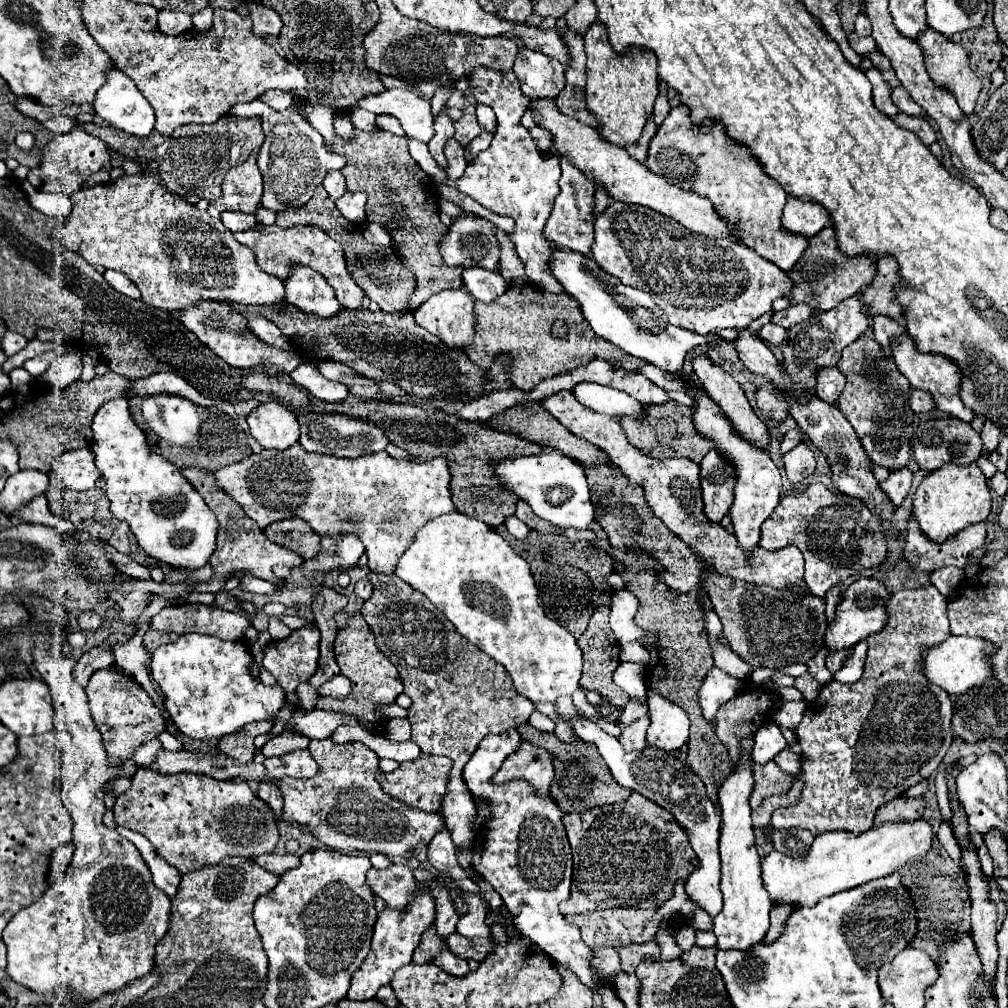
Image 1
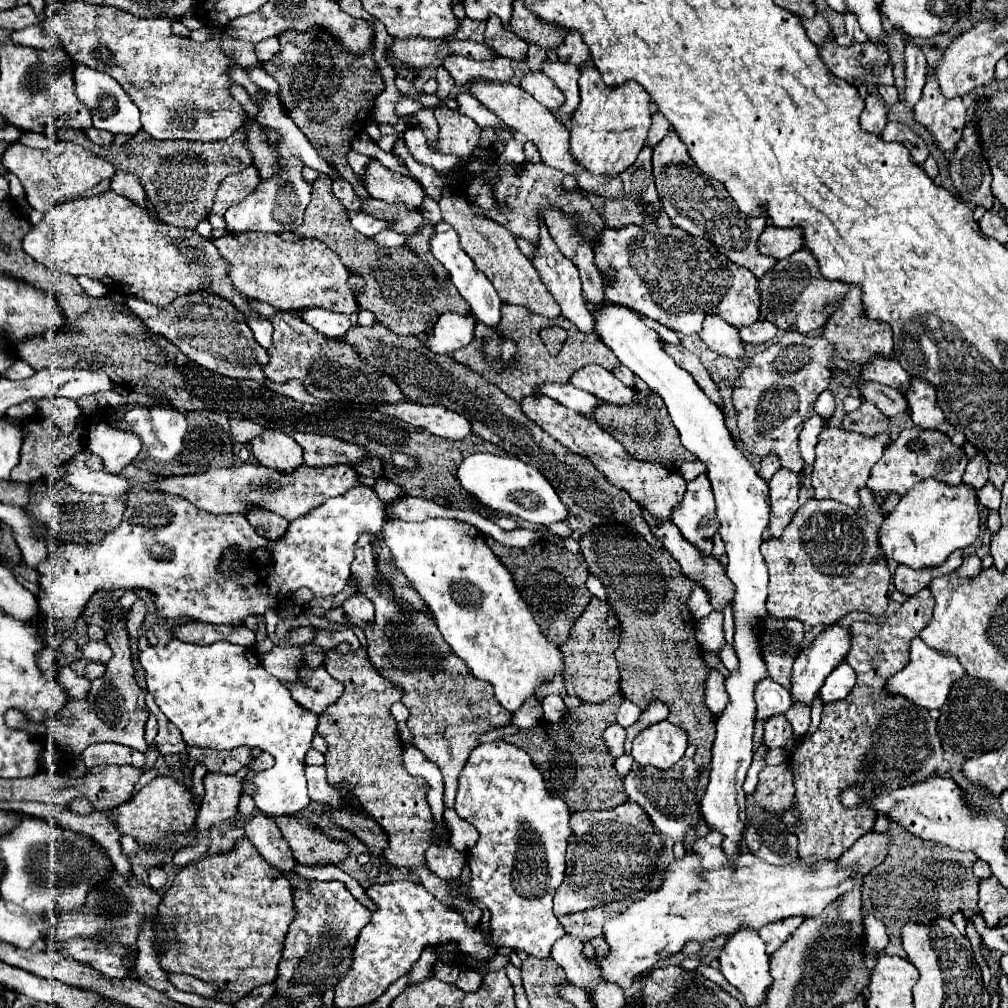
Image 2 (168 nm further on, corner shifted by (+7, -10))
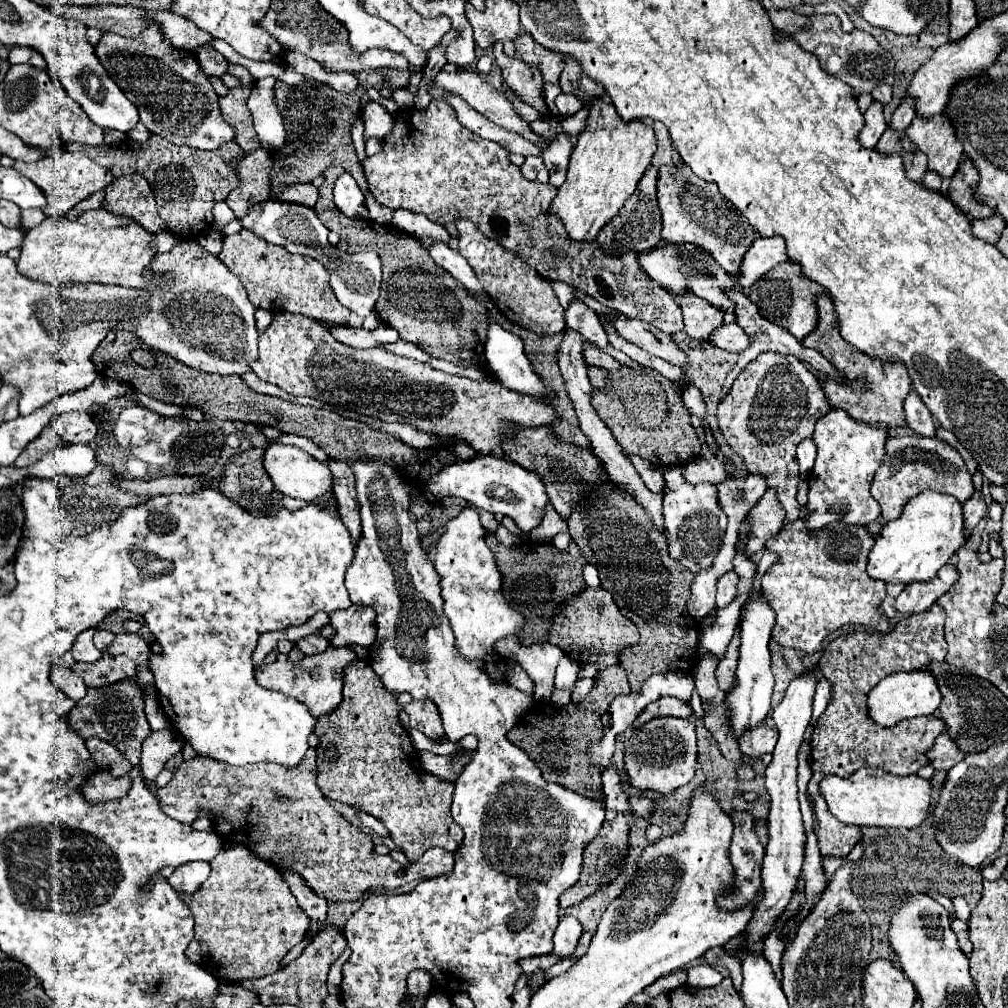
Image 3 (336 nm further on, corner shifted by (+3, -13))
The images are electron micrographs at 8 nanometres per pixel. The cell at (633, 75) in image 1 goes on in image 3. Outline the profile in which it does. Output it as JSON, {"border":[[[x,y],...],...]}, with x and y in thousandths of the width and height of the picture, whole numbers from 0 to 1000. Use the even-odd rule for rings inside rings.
{"border":[[[598,98],[586,100],[580,132],[568,146],[563,180],[555,186],[553,195],[545,203],[545,211],[555,215],[564,237],[590,239],[592,231],[614,211],[628,193],[634,178],[646,166],[652,138],[646,126],[636,120],[620,122],[606,102]]]}

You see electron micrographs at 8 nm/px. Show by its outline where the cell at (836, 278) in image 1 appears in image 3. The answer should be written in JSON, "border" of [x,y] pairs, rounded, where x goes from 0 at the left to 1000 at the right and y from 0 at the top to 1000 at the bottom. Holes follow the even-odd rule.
{"border":[[[785,259],[771,263],[759,275],[749,279],[743,291],[745,299],[755,307],[755,311],[759,311],[763,318],[783,326],[783,330],[787,330],[787,334],[791,336],[797,336],[799,330],[805,330],[807,322],[811,322],[811,305],[807,303],[807,295],[816,289],[813,283],[807,283],[807,279],[803,279],[801,275],[795,275],[795,265],[785,263]]]}

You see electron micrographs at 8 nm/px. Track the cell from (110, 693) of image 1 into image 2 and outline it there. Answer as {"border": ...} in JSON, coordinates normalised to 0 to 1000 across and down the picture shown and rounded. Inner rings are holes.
{"border":[[[68,661],[59,663],[59,671],[57,671],[57,673],[59,673],[59,677],[66,683],[66,687],[68,687],[72,692],[78,692],[78,694],[86,692],[88,685],[90,685],[90,675],[72,669],[72,665],[70,665]]]}

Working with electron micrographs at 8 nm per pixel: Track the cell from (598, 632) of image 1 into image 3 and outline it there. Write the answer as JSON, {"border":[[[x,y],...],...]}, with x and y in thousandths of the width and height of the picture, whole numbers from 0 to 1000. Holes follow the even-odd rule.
{"border":[[[580,582],[578,588],[566,592],[563,602],[559,602],[553,612],[549,612],[549,622],[545,624],[545,638],[557,642],[561,650],[568,652],[572,658],[590,658],[594,668],[612,658],[616,644],[632,638],[632,622],[628,616],[616,610],[614,602],[608,596],[608,590],[598,582]]]}

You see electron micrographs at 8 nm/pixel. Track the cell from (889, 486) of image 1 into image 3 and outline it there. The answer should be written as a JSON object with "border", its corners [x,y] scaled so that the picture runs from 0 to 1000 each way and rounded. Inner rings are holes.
{"border":[[[793,513],[787,521],[781,521],[761,537],[761,545],[775,551],[775,559],[767,561],[757,570],[757,584],[759,592],[763,596],[763,602],[769,606],[769,620],[767,620],[767,634],[777,642],[795,644],[799,648],[809,648],[814,644],[814,638],[830,624],[838,620],[858,620],[868,626],[882,626],[884,616],[878,612],[878,608],[872,604],[874,596],[878,594],[878,578],[866,576],[858,563],[860,563],[860,551],[862,551],[862,539],[858,535],[862,533],[858,523],[846,523],[846,521],[826,521],[826,525],[820,525],[818,529],[811,529],[811,533],[803,533],[799,529],[799,515]]]}

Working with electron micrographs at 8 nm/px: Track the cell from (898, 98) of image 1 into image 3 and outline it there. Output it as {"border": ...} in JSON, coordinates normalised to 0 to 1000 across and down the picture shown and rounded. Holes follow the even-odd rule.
{"border":[[[872,84],[872,86],[868,86],[866,90],[864,90],[864,96],[868,98],[868,100],[872,100],[872,102],[882,102],[884,100],[884,86],[882,84]]]}

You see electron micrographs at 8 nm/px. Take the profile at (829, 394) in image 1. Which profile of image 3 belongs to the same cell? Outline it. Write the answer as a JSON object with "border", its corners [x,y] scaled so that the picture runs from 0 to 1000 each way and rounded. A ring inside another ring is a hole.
{"border":[[[824,406],[818,414],[814,414],[814,418],[811,418],[807,430],[807,439],[811,443],[807,463],[809,475],[803,475],[803,497],[799,511],[799,521],[805,533],[828,517],[838,521],[862,521],[874,511],[872,499],[864,493],[862,485],[870,461],[874,461],[880,436],[880,426],[870,426],[856,420],[852,422],[834,406]]]}

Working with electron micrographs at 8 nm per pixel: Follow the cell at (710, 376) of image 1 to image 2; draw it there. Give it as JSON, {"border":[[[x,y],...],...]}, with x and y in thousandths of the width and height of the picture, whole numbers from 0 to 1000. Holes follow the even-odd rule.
{"border":[[[660,341],[660,349],[672,359],[672,363],[680,365],[689,375],[689,379],[701,391],[703,397],[707,397],[713,403],[717,401],[715,391],[713,391],[713,383],[705,377],[701,365],[695,361],[695,357],[688,349],[684,349],[680,343],[668,343],[668,341]]]}

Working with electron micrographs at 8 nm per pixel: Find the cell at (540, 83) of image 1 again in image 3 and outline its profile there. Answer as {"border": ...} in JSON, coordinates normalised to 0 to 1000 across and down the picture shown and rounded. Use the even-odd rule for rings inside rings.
{"border":[[[557,92],[551,98],[551,104],[553,104],[553,108],[555,108],[557,114],[570,114],[578,106],[578,102],[572,96],[568,96],[566,92]]]}

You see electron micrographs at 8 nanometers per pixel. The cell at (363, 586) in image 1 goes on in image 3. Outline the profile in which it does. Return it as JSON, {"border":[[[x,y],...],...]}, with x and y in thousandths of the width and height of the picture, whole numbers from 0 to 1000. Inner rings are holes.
{"border":[[[348,600],[340,606],[330,606],[328,620],[332,622],[332,632],[328,640],[358,640],[368,642],[374,634],[374,620],[372,620],[372,606],[368,602]]]}

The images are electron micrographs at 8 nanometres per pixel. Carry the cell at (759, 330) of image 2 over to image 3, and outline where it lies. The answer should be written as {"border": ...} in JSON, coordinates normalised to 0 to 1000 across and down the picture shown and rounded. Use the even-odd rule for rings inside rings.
{"border":[[[731,320],[711,324],[711,326],[703,332],[701,338],[703,338],[707,344],[719,346],[719,348],[731,348],[731,350],[737,350],[737,348],[743,344],[743,334],[739,334],[737,326],[735,326]]]}

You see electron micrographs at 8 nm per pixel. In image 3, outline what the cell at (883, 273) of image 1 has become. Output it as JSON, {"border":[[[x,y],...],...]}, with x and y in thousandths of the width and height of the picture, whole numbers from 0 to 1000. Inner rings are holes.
{"border":[[[811,293],[811,324],[795,338],[795,342],[805,344],[813,348],[830,368],[838,370],[838,378],[824,376],[822,372],[813,370],[813,380],[818,388],[818,394],[822,396],[824,406],[838,406],[846,416],[862,420],[862,422],[878,422],[882,426],[898,424],[898,408],[896,398],[904,390],[904,376],[900,372],[898,362],[882,362],[876,358],[866,358],[864,354],[858,354],[858,350],[846,346],[832,330],[830,330],[830,314],[826,311],[826,301],[820,293]]]}

